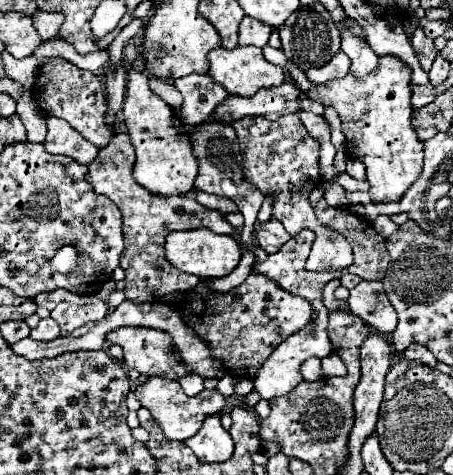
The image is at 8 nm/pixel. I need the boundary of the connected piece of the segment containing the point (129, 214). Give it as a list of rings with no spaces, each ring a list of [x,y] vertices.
[[[118,132],[118,134],[114,134],[114,138],[108,146],[100,148],[96,162],[90,162],[88,174],[86,174],[92,188],[98,194],[108,196],[122,212],[126,248],[120,258],[120,266],[126,272],[124,294],[132,302],[158,302],[158,300],[162,300],[164,294],[194,290],[200,280],[196,276],[188,276],[188,274],[176,270],[166,260],[166,254],[164,254],[166,236],[174,230],[194,230],[194,228],[208,228],[218,234],[234,236],[234,228],[224,220],[224,216],[220,212],[206,208],[188,196],[160,198],[160,196],[148,194],[148,190],[144,190],[132,178],[132,166],[134,166],[132,142],[130,142],[128,134]]]

